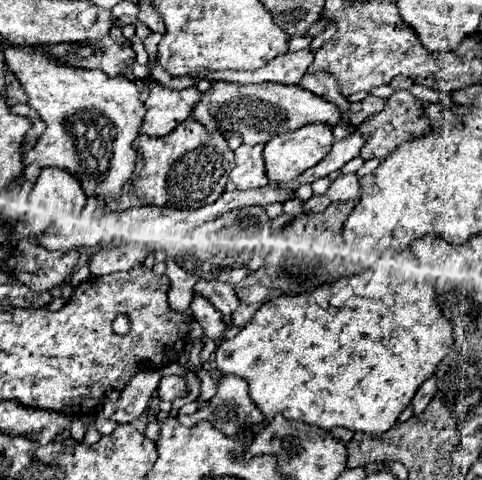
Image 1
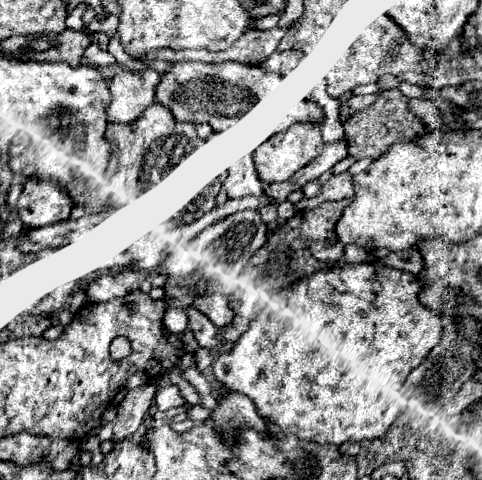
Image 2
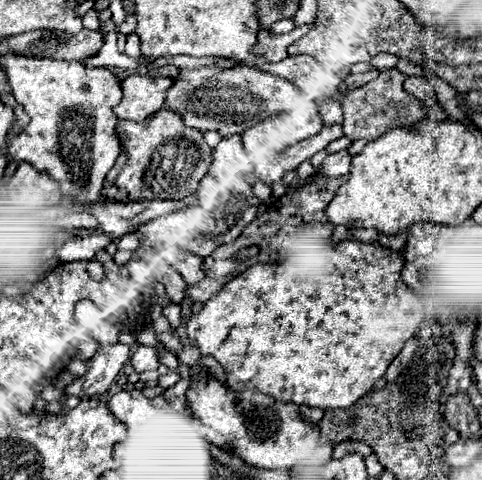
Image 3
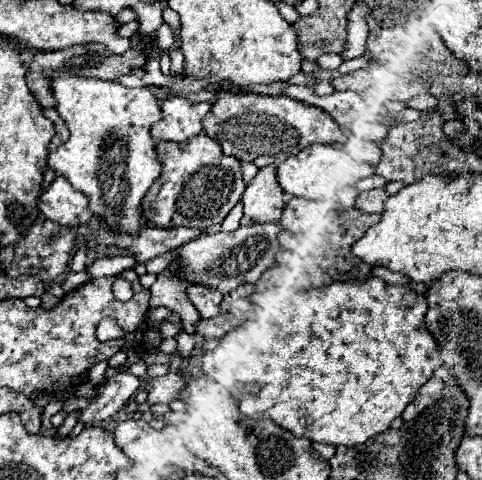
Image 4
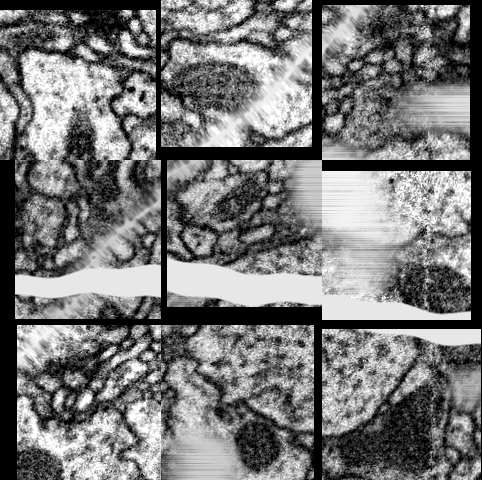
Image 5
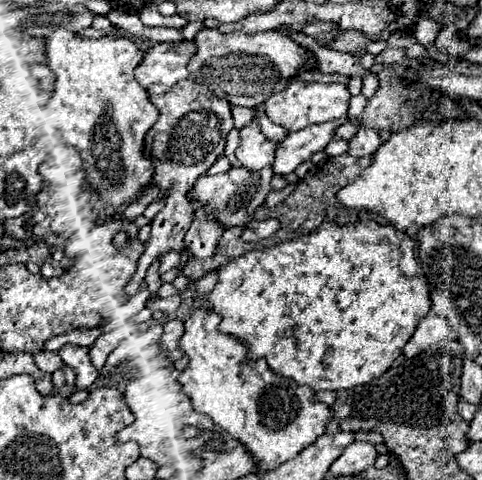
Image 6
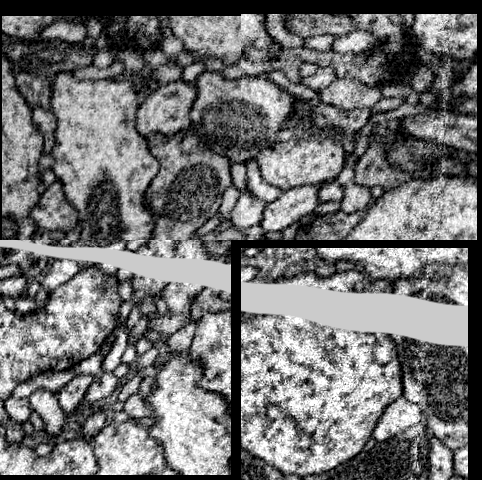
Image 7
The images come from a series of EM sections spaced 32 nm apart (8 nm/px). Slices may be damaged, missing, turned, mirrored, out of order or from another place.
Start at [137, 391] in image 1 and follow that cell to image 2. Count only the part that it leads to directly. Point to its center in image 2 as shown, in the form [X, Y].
[135, 406]

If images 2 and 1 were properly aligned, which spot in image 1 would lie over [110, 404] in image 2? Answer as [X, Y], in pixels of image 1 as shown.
[110, 383]

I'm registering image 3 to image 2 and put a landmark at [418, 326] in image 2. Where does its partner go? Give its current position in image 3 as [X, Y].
[400, 306]

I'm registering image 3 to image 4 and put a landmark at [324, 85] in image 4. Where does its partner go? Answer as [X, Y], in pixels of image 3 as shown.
[281, 50]

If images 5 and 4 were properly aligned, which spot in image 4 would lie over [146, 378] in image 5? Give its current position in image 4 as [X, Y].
[136, 394]

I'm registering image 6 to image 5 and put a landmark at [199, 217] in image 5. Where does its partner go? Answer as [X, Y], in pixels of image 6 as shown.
[204, 214]

